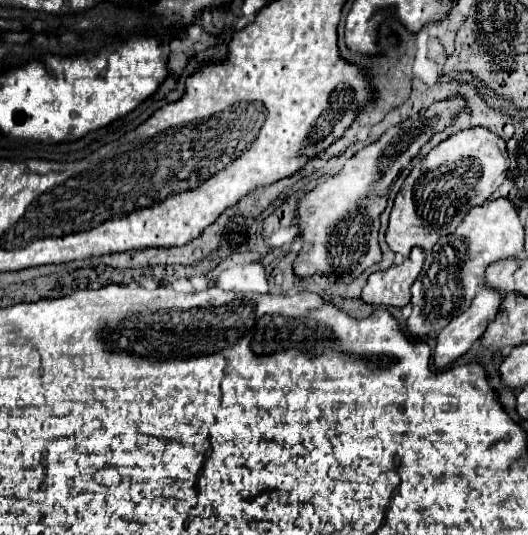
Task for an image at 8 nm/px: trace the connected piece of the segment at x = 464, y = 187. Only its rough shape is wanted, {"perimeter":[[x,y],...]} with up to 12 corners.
{"perimeter":[[475,126],[405,178],[389,248],[453,234],[505,182],[507,146]]}

